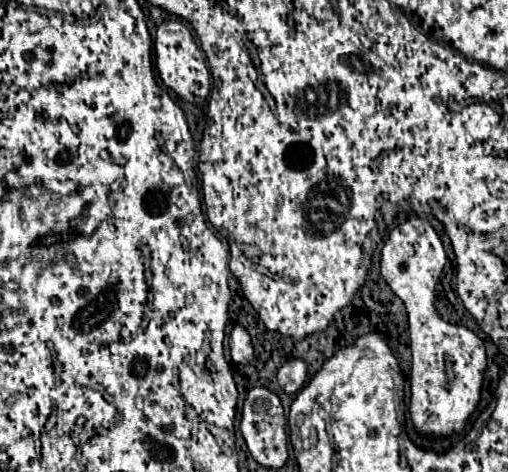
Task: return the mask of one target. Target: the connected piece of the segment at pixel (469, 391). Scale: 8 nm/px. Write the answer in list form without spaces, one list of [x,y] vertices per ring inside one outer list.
[[[415,214],[391,230],[389,238],[385,240],[385,246],[381,248],[381,260],[379,260],[383,280],[403,300],[409,314],[409,338],[411,338],[411,352],[413,352],[413,360],[411,360],[411,394],[413,396],[411,396],[409,414],[411,414],[415,430],[429,436],[447,436],[447,434],[455,434],[463,430],[467,418],[479,404],[483,372],[487,366],[485,346],[481,338],[463,326],[453,326],[441,320],[439,314],[435,312],[435,304],[433,304],[435,284],[443,272],[445,262],[447,262],[447,256],[445,256],[445,248],[439,234],[427,220]]]

